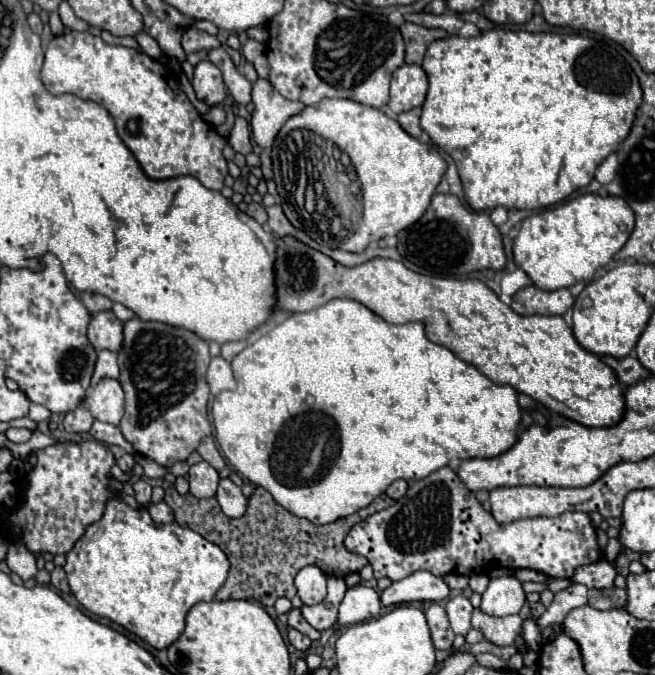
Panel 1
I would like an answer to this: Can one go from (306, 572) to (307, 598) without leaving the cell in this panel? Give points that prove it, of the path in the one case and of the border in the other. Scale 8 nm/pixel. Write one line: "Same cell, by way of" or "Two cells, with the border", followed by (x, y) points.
Same cell, by way of (306, 585)

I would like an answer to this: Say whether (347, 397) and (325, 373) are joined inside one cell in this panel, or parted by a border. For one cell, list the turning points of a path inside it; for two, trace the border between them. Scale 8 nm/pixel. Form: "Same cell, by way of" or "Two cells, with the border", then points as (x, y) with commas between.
Same cell, by way of (333, 385)

